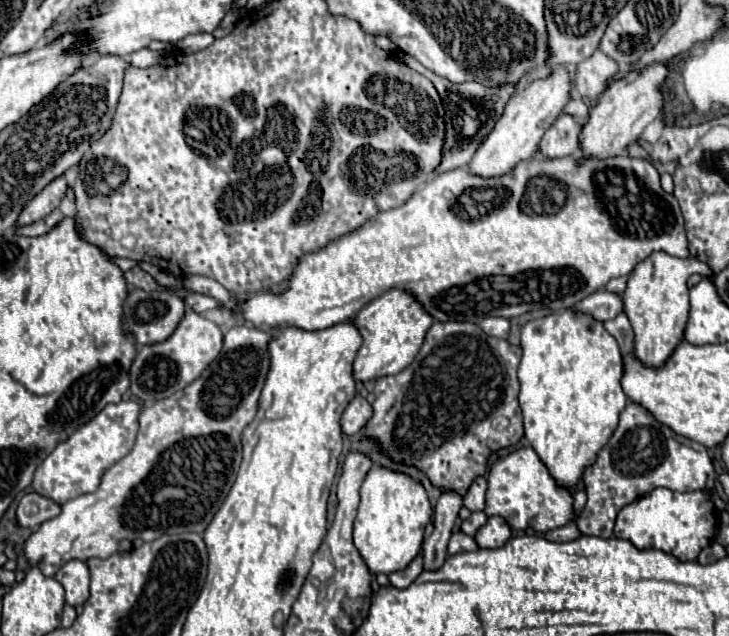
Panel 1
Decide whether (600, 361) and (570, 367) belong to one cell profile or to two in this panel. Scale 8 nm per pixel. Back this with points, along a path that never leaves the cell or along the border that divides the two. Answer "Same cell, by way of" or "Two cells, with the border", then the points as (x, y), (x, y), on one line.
Same cell, by way of (585, 360)

